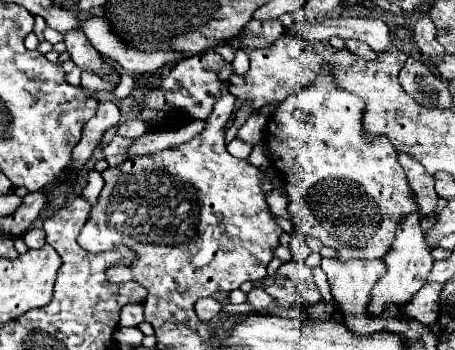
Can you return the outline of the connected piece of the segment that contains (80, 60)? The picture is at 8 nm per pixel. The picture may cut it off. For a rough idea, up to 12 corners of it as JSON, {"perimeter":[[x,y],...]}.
{"perimeter":[[81,27],[65,33],[65,45],[77,67],[109,75],[119,73],[99,59]]}

